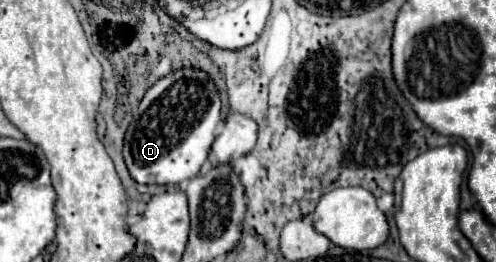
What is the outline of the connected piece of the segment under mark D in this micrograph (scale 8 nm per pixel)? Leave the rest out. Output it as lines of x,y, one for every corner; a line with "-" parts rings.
181,67
161,77
141,99
137,115
133,117
127,135
123,157
131,177
137,183
157,183
157,185
177,185
183,179
191,179
199,173
201,165
209,157
209,149
215,141
215,127
221,121
221,97
213,79
195,67

